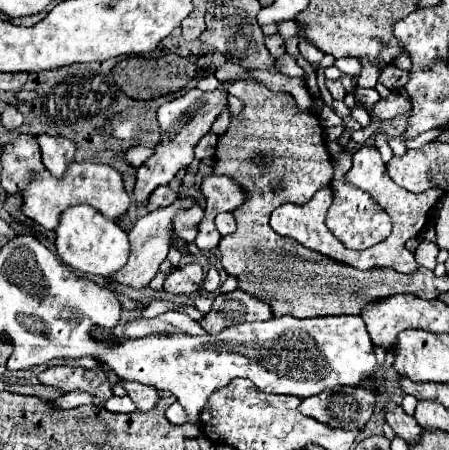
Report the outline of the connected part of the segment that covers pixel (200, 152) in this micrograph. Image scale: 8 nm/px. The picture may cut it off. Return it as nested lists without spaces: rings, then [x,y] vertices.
[[[208,132],[196,146],[196,160],[204,160],[204,158],[212,158],[214,152],[216,152],[216,142],[218,142],[218,136]]]

